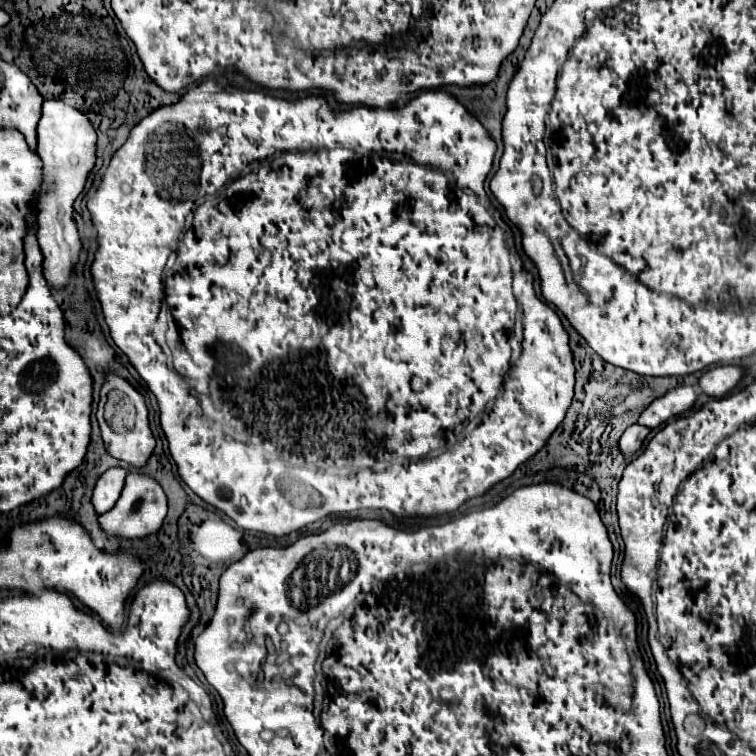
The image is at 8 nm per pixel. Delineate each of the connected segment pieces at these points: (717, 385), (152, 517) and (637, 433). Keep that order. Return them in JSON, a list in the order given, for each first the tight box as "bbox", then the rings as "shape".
[{"bbox":[699,365,745,397],"shape":[[[719,365],[715,369],[709,369],[707,373],[703,373],[703,377],[699,379],[701,389],[707,395],[713,397],[723,397],[725,393],[729,393],[741,379],[745,377],[745,369],[739,365]]]},{"bbox":[101,471,167,539],"shape":[[[133,471],[127,475],[123,493],[121,493],[119,501],[115,503],[115,507],[111,511],[107,511],[105,515],[101,515],[101,527],[105,531],[109,531],[111,535],[119,535],[125,539],[145,537],[149,533],[155,533],[161,527],[165,515],[167,515],[167,495],[165,495],[163,487],[149,473]]]},{"bbox":[619,423,651,457],"shape":[[[633,423],[631,427],[625,429],[625,433],[621,435],[621,441],[619,441],[619,449],[625,457],[631,457],[635,455],[641,447],[643,447],[643,441],[645,437],[651,433],[649,427],[645,425],[639,425],[639,423]]]}]

